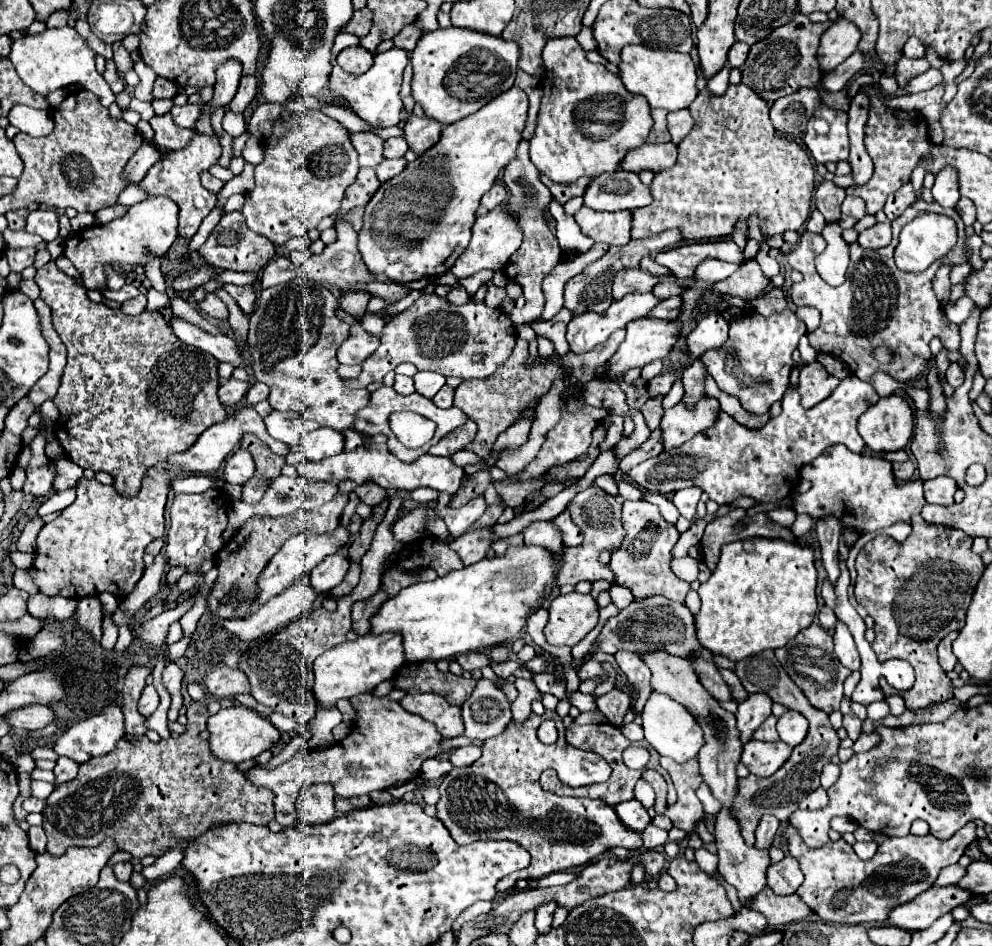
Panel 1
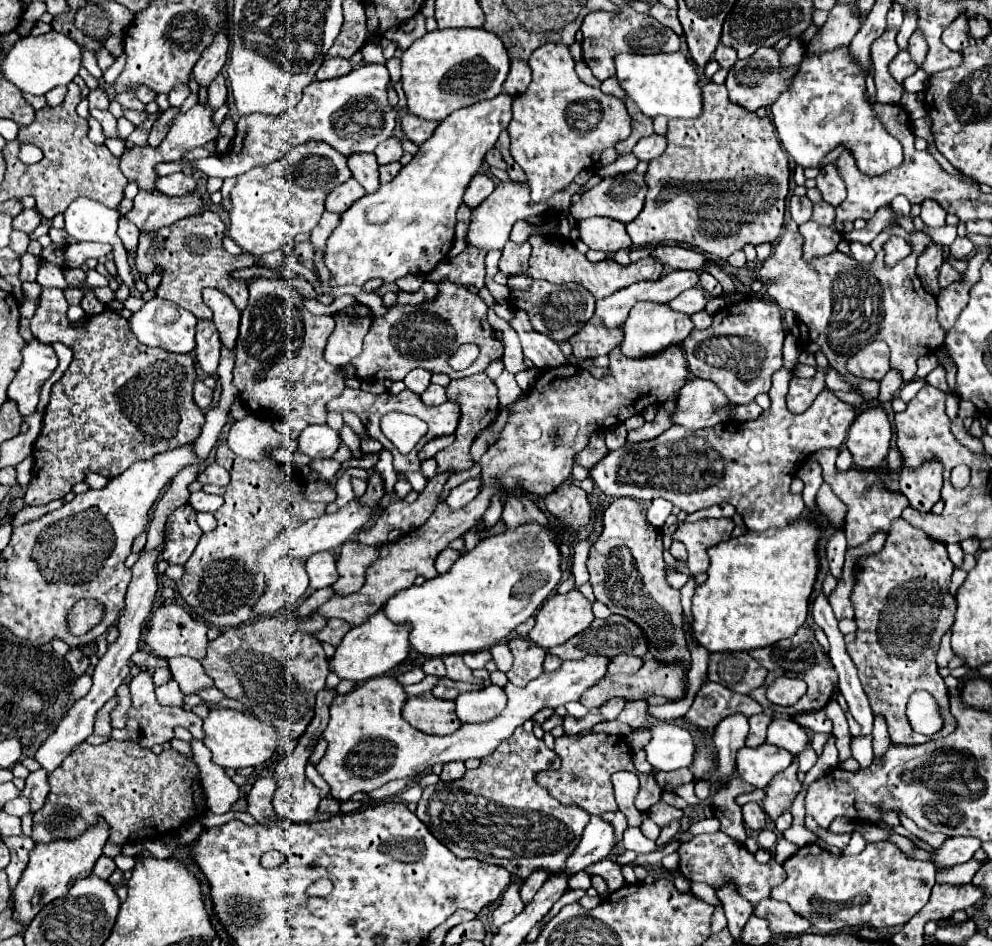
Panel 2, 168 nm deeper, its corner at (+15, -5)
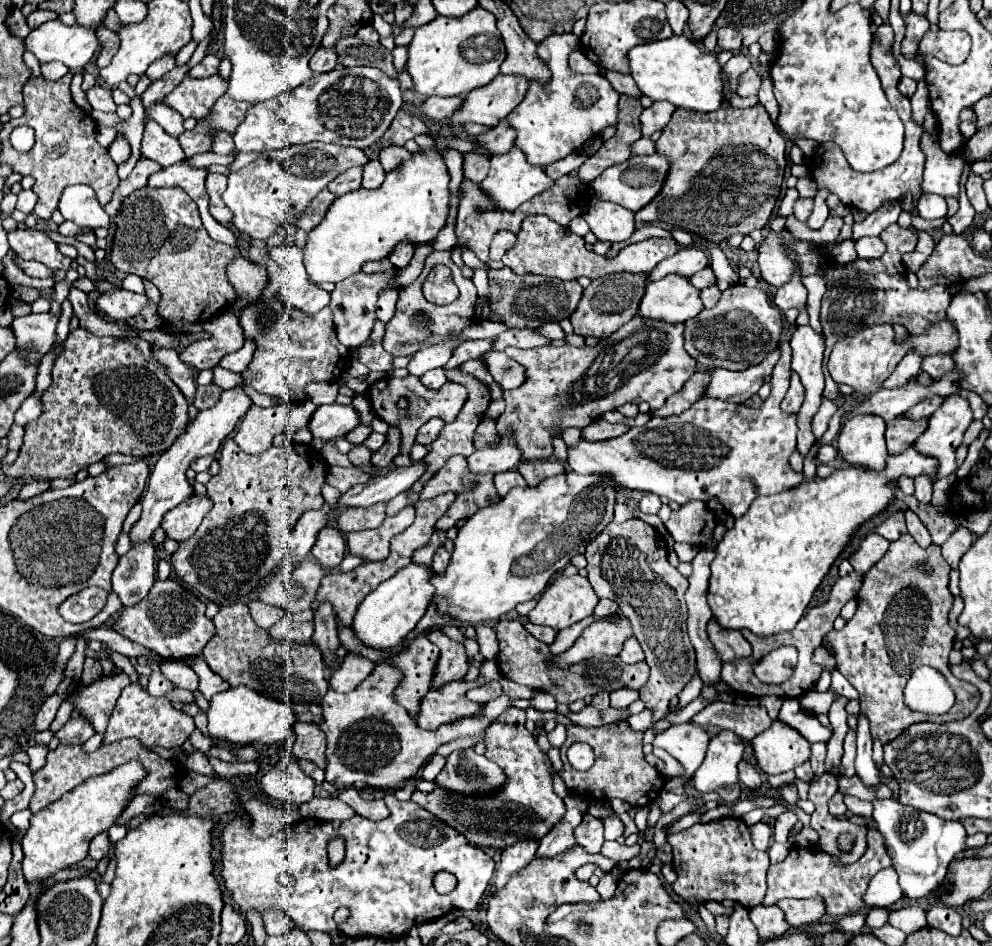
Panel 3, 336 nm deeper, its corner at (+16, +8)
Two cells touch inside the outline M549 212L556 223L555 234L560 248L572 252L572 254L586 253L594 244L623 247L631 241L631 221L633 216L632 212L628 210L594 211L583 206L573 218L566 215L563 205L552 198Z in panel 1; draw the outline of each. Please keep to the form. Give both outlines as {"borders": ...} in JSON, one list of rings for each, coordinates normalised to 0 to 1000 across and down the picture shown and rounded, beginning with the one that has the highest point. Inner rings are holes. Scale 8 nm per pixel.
{"borders":[[[[556,209],[553,224],[559,234],[559,247],[565,262],[577,268],[591,267],[600,258],[597,253],[587,247],[578,229],[571,227],[568,217]]],[[[588,218],[578,232],[587,247],[600,258],[628,261],[636,255],[637,230],[637,224],[633,222],[599,223]]]]}

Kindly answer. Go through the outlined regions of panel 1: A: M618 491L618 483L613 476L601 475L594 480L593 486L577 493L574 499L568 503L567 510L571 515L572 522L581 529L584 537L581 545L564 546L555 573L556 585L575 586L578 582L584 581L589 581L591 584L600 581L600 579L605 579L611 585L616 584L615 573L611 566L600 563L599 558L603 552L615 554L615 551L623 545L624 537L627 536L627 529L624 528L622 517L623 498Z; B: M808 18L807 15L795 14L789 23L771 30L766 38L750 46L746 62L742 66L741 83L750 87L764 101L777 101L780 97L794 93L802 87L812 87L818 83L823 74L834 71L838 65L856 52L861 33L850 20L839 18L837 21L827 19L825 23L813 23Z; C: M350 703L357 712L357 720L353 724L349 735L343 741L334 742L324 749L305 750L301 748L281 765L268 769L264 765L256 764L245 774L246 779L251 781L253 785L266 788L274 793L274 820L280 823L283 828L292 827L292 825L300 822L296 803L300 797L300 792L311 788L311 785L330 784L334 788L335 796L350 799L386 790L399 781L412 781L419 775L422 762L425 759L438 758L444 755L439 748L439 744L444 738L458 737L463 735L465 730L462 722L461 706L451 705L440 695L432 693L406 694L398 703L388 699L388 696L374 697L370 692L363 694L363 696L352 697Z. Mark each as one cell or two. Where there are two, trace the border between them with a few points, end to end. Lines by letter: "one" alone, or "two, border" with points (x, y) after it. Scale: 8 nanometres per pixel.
A: two, border (593, 486), (601, 488), (622, 502)
B: two, border (837, 22), (834, 22), (820, 36), (815, 50), (818, 68), (823, 73)
C: two, border (398, 704), (413, 714), (417, 714), (431, 722), (443, 738)

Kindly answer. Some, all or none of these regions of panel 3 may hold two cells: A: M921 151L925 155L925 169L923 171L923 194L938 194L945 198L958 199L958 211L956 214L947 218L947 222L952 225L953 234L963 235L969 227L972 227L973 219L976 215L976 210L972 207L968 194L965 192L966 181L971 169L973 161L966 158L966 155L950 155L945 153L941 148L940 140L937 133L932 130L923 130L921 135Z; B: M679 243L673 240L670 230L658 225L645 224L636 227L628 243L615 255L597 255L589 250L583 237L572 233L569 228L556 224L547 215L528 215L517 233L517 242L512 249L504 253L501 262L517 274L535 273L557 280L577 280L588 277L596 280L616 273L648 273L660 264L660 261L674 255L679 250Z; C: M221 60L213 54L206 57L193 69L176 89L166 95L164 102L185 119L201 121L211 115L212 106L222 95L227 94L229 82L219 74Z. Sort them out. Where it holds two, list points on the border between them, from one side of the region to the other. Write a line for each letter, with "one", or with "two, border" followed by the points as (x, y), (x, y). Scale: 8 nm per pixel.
A: two, border (967, 159), (961, 171), (958, 199)
B: two, border (672, 240), (670, 238), (650, 237), (628, 243)
C: two, border (218, 74), (202, 78), (187, 76)

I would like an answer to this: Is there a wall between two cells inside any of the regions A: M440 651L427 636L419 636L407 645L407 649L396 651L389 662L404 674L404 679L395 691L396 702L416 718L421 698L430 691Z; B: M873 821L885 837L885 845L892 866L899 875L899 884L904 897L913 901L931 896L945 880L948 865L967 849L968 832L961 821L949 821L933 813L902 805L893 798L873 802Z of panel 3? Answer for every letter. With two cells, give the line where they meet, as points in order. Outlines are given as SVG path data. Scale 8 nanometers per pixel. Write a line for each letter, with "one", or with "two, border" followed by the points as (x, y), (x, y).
A: one
B: one

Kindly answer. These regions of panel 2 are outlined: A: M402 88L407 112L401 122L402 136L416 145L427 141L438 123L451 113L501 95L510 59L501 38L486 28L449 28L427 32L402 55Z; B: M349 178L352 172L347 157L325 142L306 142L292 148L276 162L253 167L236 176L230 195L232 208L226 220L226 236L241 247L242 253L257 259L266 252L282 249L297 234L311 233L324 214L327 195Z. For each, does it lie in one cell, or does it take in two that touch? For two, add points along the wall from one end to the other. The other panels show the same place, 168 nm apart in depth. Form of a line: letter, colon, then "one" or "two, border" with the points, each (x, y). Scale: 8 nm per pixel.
A: two, border (407, 112), (424, 119), (434, 120), (437, 123)
B: one

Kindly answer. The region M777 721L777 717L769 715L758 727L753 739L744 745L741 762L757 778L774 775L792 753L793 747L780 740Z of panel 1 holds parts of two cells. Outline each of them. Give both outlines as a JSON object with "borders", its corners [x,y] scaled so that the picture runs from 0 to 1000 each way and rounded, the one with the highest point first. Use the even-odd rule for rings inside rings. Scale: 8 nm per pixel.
{"borders":[[[[775,756],[770,764],[764,768],[764,772],[760,776],[760,781],[770,784],[782,784],[786,782],[783,773],[783,758]]],[[[759,780],[751,785],[747,805],[763,822],[774,822],[790,809],[798,791],[787,782],[770,784]]]]}

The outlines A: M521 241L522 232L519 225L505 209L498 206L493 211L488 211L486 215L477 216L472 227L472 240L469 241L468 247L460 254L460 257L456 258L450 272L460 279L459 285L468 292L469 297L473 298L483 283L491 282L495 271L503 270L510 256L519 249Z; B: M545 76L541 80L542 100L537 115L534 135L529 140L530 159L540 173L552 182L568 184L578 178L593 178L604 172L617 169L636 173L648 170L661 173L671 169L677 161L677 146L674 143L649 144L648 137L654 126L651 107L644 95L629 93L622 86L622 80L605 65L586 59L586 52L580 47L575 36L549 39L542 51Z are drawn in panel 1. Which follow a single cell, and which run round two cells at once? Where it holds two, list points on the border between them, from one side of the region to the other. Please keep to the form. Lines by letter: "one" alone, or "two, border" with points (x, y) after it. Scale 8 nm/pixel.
A: two, border (493, 272), (490, 269), (482, 269), (460, 280)
B: two, border (647, 143), (631, 148), (619, 162), (619, 167)

